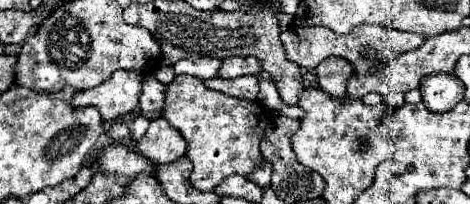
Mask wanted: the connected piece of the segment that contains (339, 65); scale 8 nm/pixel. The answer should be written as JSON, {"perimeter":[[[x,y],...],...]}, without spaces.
{"perimeter":[[[329,57],[317,65],[319,87],[325,93],[339,97],[339,99],[343,99],[347,95],[347,83],[349,83],[351,75],[353,75],[353,69],[351,69],[349,61],[339,59],[339,57]]]}

